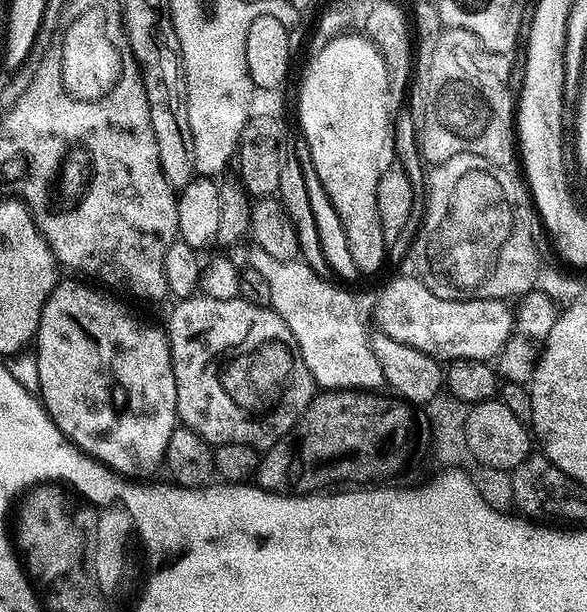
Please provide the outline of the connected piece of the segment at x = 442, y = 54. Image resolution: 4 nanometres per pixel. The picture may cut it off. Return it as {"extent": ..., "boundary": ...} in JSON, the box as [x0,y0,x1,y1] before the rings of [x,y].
{"extent":[408,27,516,168],"boundary":[[[446,27],[438,35],[438,40],[431,47],[428,47],[428,63],[420,67],[417,74],[413,76],[412,86],[408,91],[408,103],[410,99],[410,119],[414,122],[414,127],[418,130],[418,147],[422,150],[422,155],[427,159],[427,164],[437,165],[448,161],[448,157],[456,157],[460,153],[472,153],[476,157],[484,157],[484,161],[492,161],[492,165],[513,168],[516,163],[516,95],[510,92],[510,59],[507,56],[490,51],[482,46],[482,43],[468,29],[456,29]]]}

